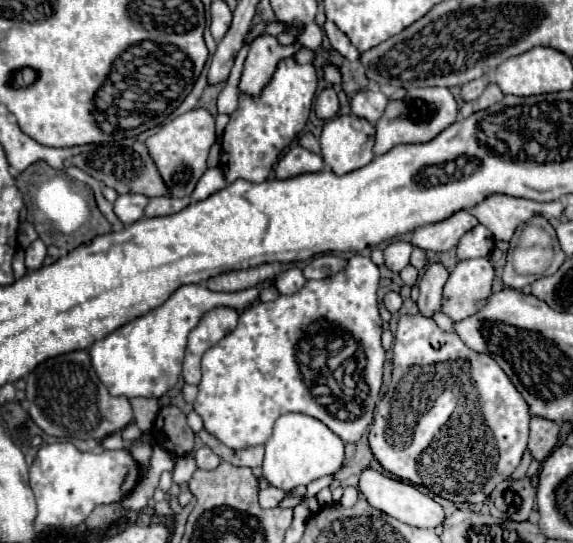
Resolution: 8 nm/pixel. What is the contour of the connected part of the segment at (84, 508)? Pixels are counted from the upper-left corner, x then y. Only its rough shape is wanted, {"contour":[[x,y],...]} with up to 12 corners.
{"contour":[[41,445],[35,523],[75,527],[141,481],[129,449]]}

